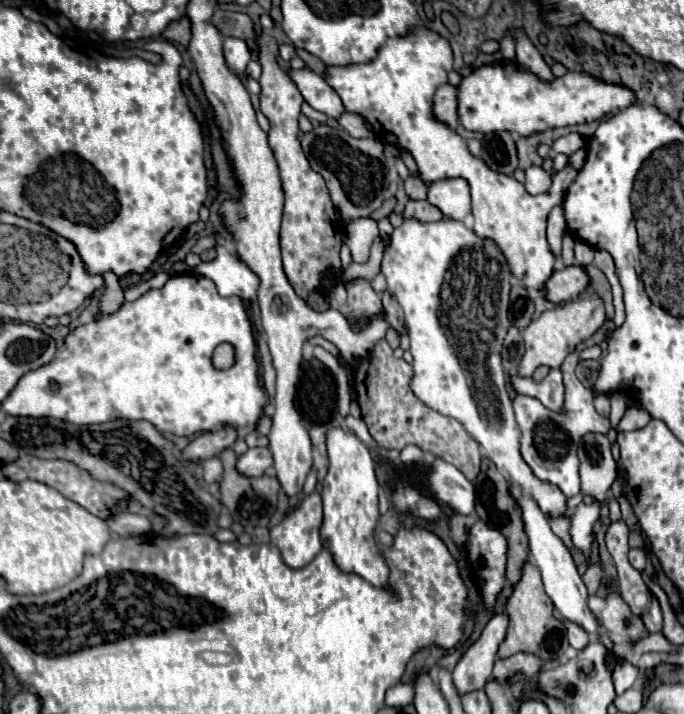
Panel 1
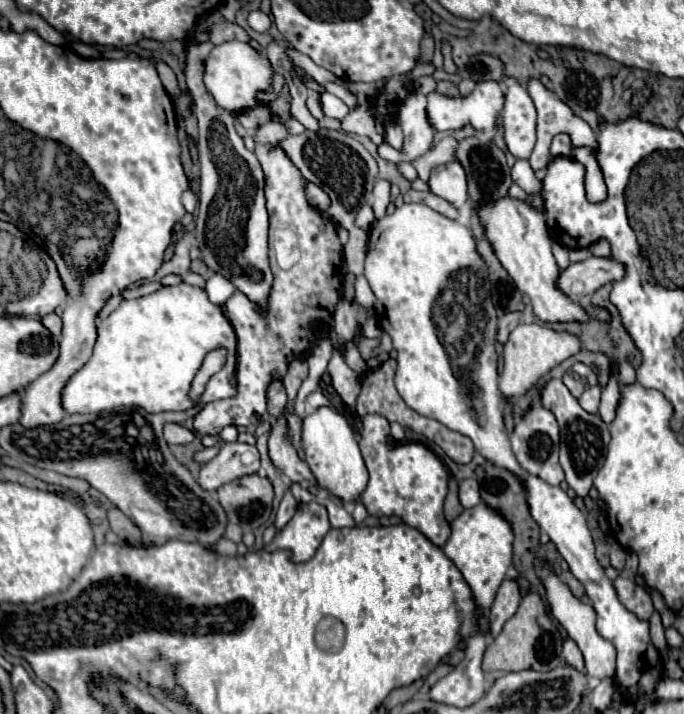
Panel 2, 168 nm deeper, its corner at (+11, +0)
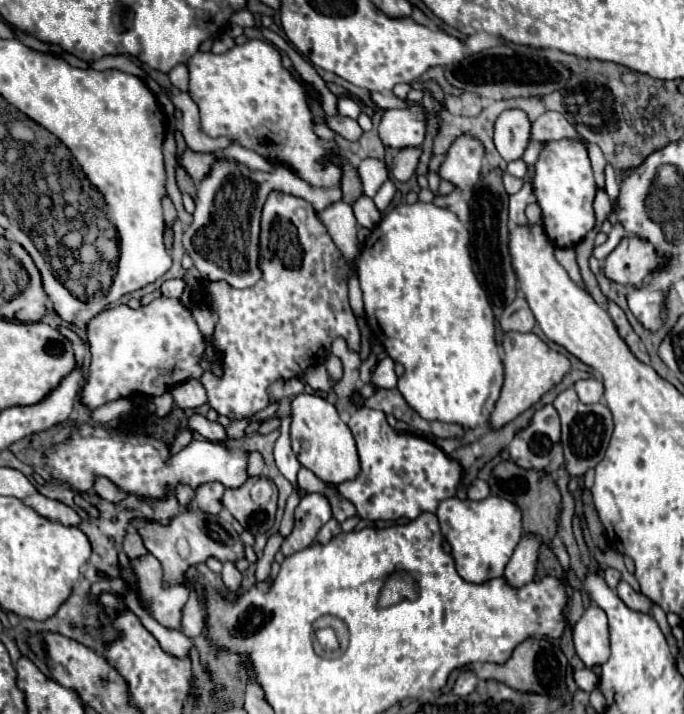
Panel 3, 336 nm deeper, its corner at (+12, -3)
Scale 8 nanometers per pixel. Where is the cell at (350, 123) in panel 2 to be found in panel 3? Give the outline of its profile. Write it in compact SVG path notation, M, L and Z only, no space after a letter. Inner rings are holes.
M336 115L336 117L324 117L324 119L326 119L326 125L334 133L342 135L348 141L358 141L360 135L362 135L362 129L356 123L356 119L348 119L348 117L340 117L340 115Z

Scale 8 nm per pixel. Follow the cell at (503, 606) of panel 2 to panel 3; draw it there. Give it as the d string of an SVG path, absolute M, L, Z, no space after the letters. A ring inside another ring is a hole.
M522 535L522 541L518 543L518 547L504 571L504 579L508 585L512 585L512 589L520 589L532 581L532 577L536 573L538 547L540 547L538 537Z

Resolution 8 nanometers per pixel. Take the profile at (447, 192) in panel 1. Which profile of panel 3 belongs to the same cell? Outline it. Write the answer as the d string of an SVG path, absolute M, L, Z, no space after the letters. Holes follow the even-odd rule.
M462 135L448 149L438 175L440 175L440 179L444 179L444 181L452 183L456 189L460 189L466 197L470 193L470 187L480 177L482 159L484 159L482 143L478 139L474 139L472 135Z

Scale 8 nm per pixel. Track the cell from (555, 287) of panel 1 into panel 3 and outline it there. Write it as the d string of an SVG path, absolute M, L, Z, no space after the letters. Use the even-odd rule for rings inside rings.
M624 237L606 257L600 273L620 285L640 285L648 273L656 271L662 259L654 247L640 237Z

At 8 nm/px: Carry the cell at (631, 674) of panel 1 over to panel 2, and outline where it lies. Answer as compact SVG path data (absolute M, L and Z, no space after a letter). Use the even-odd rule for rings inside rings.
M545 564L541 570L539 570L539 576L543 580L543 586L547 590L547 600L551 604L551 612L553 616L561 622L561 626L567 630L569 638L579 646L579 650L583 652L583 658L585 658L585 668L587 668L587 674L593 676L593 678L613 678L615 676L615 646L601 638L595 630L595 610L591 604L585 604L581 602L579 598L575 598L571 594L571 590L567 588L567 584L555 576L549 568L549 564Z

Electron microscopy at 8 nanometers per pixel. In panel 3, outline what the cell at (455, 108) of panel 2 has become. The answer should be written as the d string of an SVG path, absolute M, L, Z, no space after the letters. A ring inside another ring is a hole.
M422 103L408 109L388 109L380 121L380 139L390 149L420 147L426 135L426 111Z

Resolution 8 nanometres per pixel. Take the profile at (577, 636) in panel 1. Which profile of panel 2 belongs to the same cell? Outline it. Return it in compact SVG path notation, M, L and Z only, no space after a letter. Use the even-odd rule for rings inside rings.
M565 640L565 644L563 644L563 658L565 658L565 662L567 662L571 668L575 668L575 670L579 670L579 672L585 672L583 654L581 654L581 650L577 648L577 644L575 644L573 640Z

